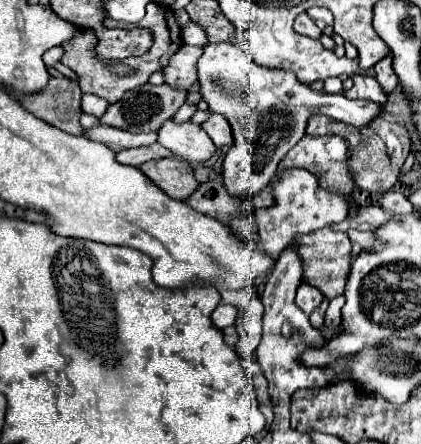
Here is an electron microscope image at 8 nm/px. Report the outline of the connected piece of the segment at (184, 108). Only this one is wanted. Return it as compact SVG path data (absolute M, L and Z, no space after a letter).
M184 103L172 119L177 123L189 121L189 119L191 119L191 117L195 114L197 110L197 105L190 105L188 103Z

